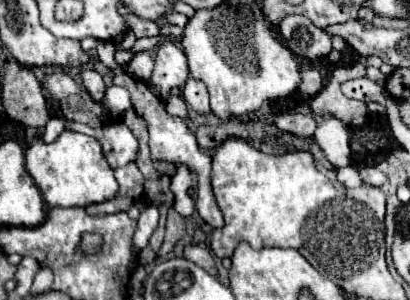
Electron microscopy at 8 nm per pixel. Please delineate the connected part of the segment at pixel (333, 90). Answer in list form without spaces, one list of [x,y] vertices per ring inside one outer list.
[[[362,63],[348,67],[338,67],[330,79],[330,83],[312,99],[310,107],[314,111],[314,115],[334,115],[338,119],[342,119],[348,125],[362,125],[366,121],[366,103],[356,101],[356,99],[348,99],[342,95],[340,91],[340,83],[348,81],[348,79],[356,79],[360,77],[360,67],[364,67]]]

